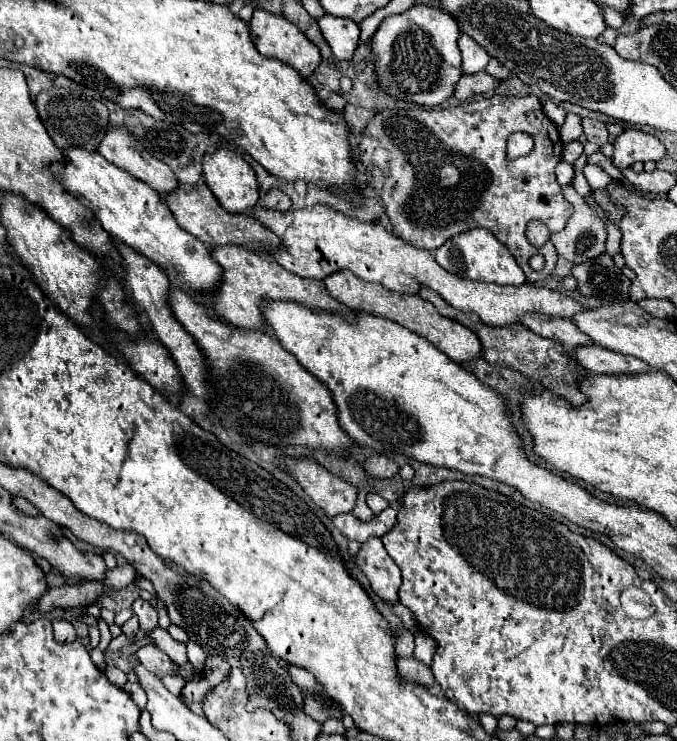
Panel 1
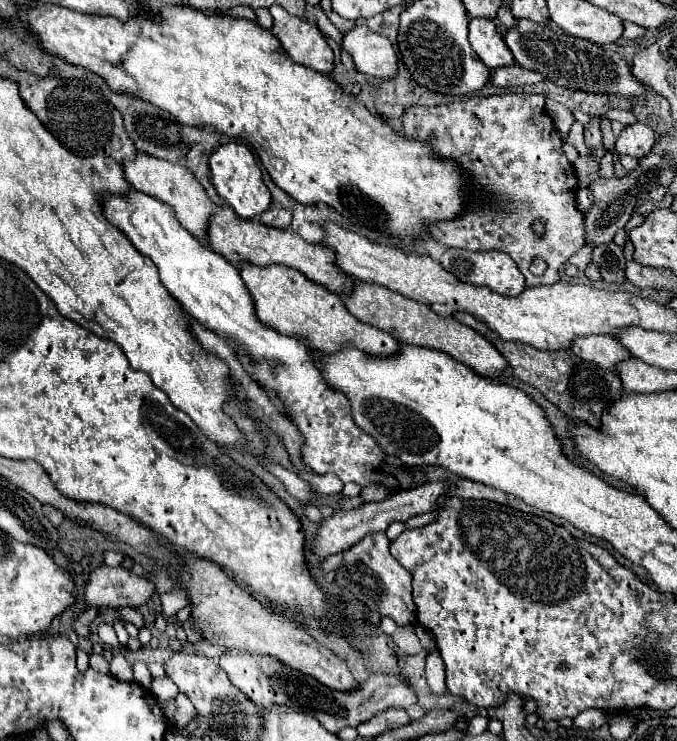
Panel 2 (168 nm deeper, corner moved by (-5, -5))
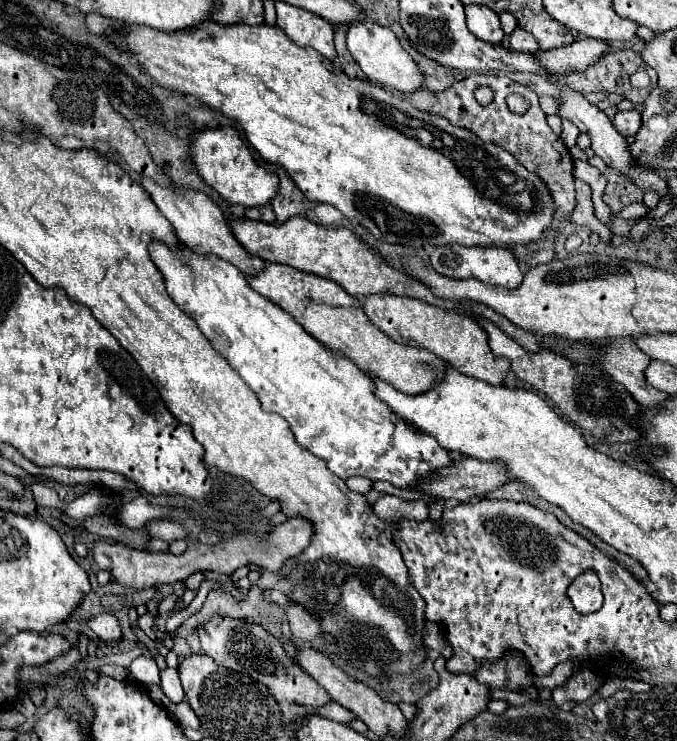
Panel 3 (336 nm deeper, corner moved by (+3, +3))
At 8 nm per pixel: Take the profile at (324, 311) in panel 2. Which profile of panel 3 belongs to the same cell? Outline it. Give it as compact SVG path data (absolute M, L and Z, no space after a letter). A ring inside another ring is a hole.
M265 262L265 268L247 280L255 292L259 292L261 296L269 298L273 304L289 312L313 338L317 338L331 350L343 352L361 370L387 380L397 390L407 394L419 394L429 390L433 382L443 378L445 360L437 358L429 350L399 344L387 334L383 334L379 328L375 328L367 320L367 316L363 314L361 302L349 296L333 280L327 280L315 274L305 274L291 266L271 264L271 262Z

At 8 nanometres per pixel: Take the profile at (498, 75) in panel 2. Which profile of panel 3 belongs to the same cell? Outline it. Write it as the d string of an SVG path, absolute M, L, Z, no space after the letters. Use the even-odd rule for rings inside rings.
M581 38L563 48L545 50L545 52L539 50L535 52L535 60L539 60L539 64L547 72L563 74L563 72L585 70L587 66L595 64L605 52L607 52L607 42L595 38Z

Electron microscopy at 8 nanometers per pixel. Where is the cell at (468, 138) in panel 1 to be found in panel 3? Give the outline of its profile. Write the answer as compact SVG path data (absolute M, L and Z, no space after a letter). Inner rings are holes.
M471 74L465 80L455 82L451 88L447 88L445 92L435 94L435 104L427 110L431 114L439 114L443 118L447 118L451 124L467 128L469 132L475 132L475 136L479 136L483 142L491 142L497 144L499 148L511 152L515 156L515 160L519 160L519 164L523 164L529 172L535 172L535 176L539 174L543 184L547 184L547 190L551 192L551 200L555 206L553 212L553 224L549 230L545 230L543 238L537 240L531 246L519 248L517 250L517 260L521 268L533 268L539 264L547 264L555 258L555 240L557 236L563 232L563 228L569 224L571 214L575 210L575 188L573 188L573 160L571 154L567 150L567 146L561 142L561 138L557 134L551 132L551 128L545 122L545 114L539 108L539 98L533 90L529 90L527 86L513 82L507 76L497 76L497 74ZM481 86L489 86L493 90L493 102L487 106L477 104L473 92ZM509 94L521 94L523 98L529 100L531 108L527 110L527 114L523 116L515 116L509 112L505 98Z

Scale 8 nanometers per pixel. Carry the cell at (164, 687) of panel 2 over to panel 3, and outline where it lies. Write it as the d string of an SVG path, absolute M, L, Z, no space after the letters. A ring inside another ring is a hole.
M165 668L161 670L161 690L169 696L171 702L181 702L185 700L181 682L179 682L179 672L173 668Z

